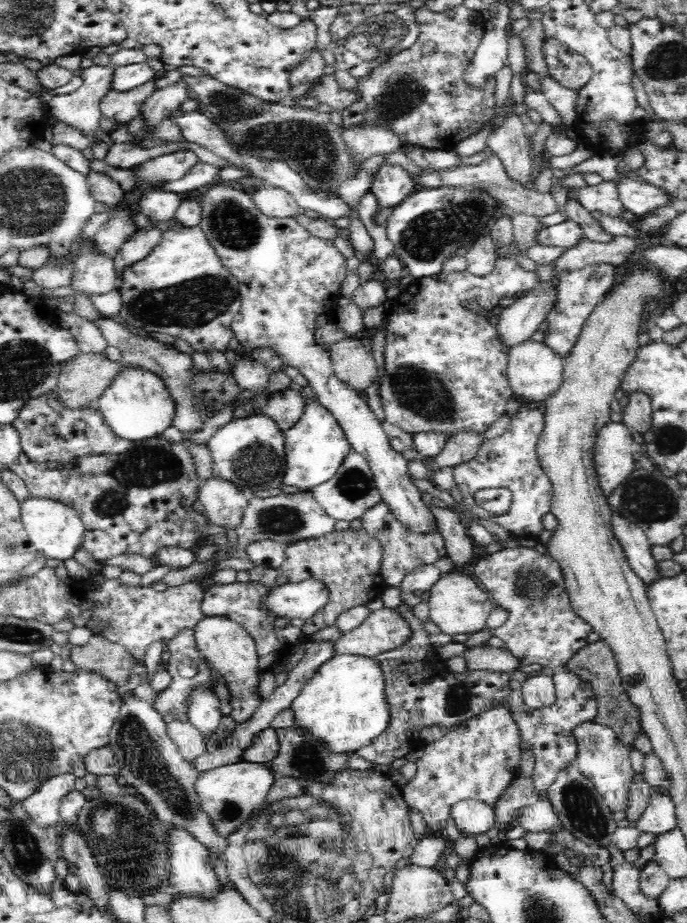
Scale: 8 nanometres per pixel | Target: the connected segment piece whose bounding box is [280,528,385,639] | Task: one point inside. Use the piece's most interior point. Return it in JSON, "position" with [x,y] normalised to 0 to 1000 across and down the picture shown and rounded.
{"position":[508,609]}

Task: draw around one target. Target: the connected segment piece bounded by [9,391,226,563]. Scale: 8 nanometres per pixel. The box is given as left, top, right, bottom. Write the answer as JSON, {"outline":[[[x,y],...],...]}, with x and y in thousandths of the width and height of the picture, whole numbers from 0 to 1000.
{"outline":[[[79,424],[60,427],[55,431],[44,431],[28,444],[26,451],[16,457],[16,460],[29,471],[31,490],[26,496],[15,504],[13,508],[22,511],[38,523],[44,537],[49,540],[71,540],[82,544],[89,544],[90,546],[105,549],[114,556],[114,559],[124,570],[124,582],[119,586],[118,594],[137,602],[141,608],[151,610],[153,607],[183,598],[223,606],[233,594],[243,592],[265,593],[274,598],[279,598],[285,593],[300,589],[288,580],[288,574],[293,574],[300,580],[320,576],[329,577],[329,573],[325,569],[306,567],[306,563],[301,566],[301,558],[295,560],[279,550],[279,546],[290,537],[290,529],[297,524],[297,521],[290,519],[288,515],[285,515],[282,497],[279,497],[277,489],[265,480],[247,479],[236,473],[236,471],[214,475],[204,479],[180,477],[172,473],[172,471],[154,460],[151,452],[148,452],[148,447],[146,447],[146,443],[143,443],[140,439],[125,439],[119,442],[102,443],[102,441],[87,434]]]}

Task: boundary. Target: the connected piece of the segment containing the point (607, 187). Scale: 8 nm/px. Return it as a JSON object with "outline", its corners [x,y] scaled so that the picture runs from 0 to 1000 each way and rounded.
{"outline":[[[878,195],[868,202],[844,203],[838,207],[838,217],[859,231],[870,229],[878,234],[900,235],[902,230],[911,228],[894,196]]]}

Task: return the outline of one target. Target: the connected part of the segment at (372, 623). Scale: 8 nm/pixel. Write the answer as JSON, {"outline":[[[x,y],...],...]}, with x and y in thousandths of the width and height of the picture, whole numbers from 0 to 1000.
{"outline":[[[553,659],[512,684],[495,689],[486,697],[488,709],[515,709],[546,713],[553,707],[572,705],[597,691],[594,675],[576,660]]]}

